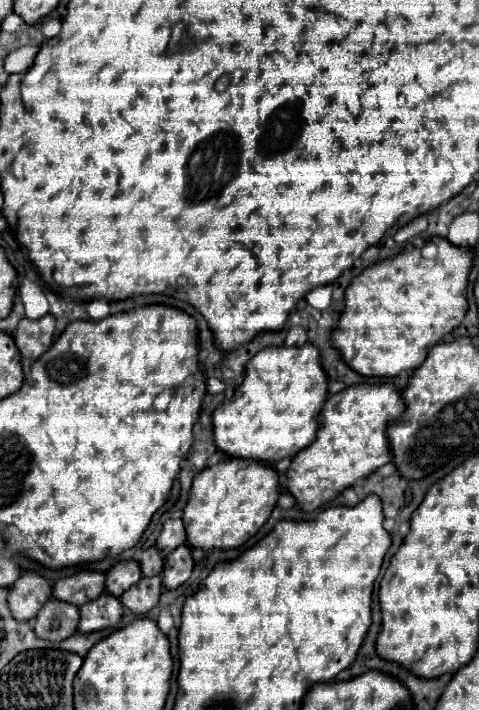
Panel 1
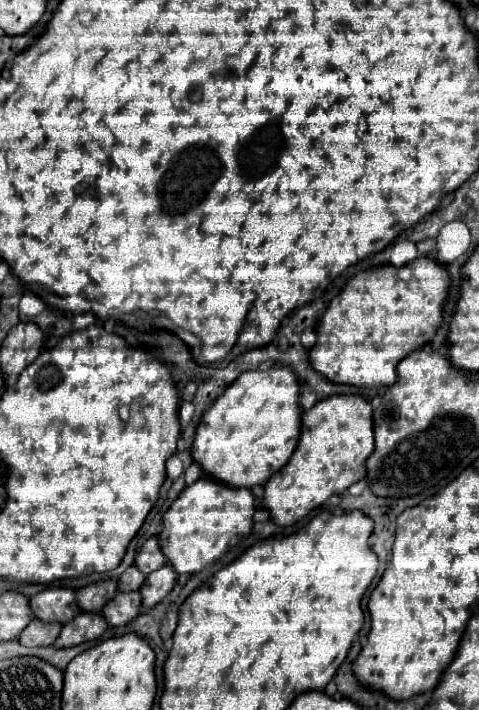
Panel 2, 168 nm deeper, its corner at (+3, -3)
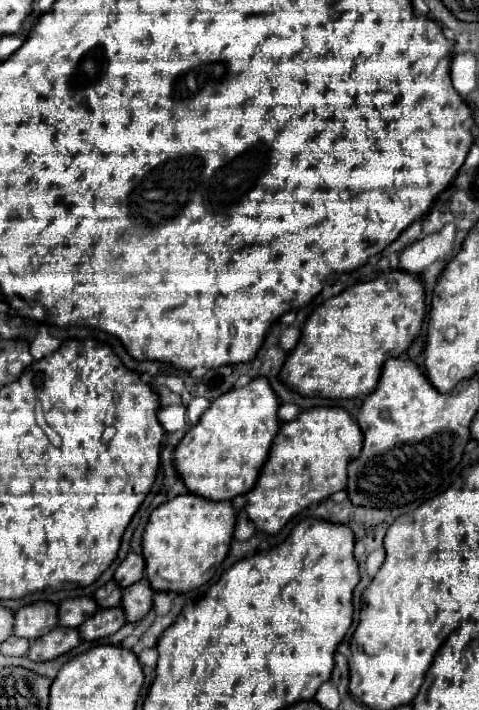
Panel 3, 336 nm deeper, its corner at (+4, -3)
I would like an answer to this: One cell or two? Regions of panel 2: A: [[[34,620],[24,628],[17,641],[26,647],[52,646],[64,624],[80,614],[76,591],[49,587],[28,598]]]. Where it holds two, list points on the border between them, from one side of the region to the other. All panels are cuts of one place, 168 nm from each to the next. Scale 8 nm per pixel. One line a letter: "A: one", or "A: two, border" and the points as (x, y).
A: two, border (34, 619), (36, 618), (43, 622), (57, 622), (61, 625)

